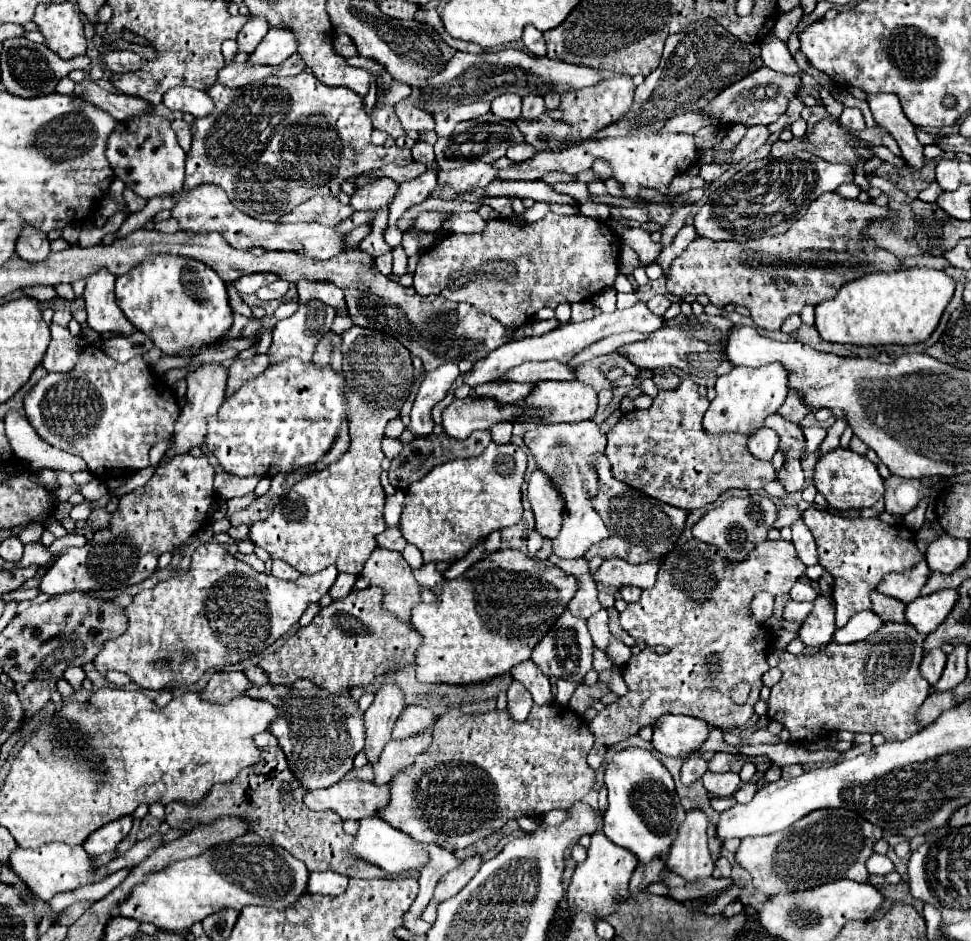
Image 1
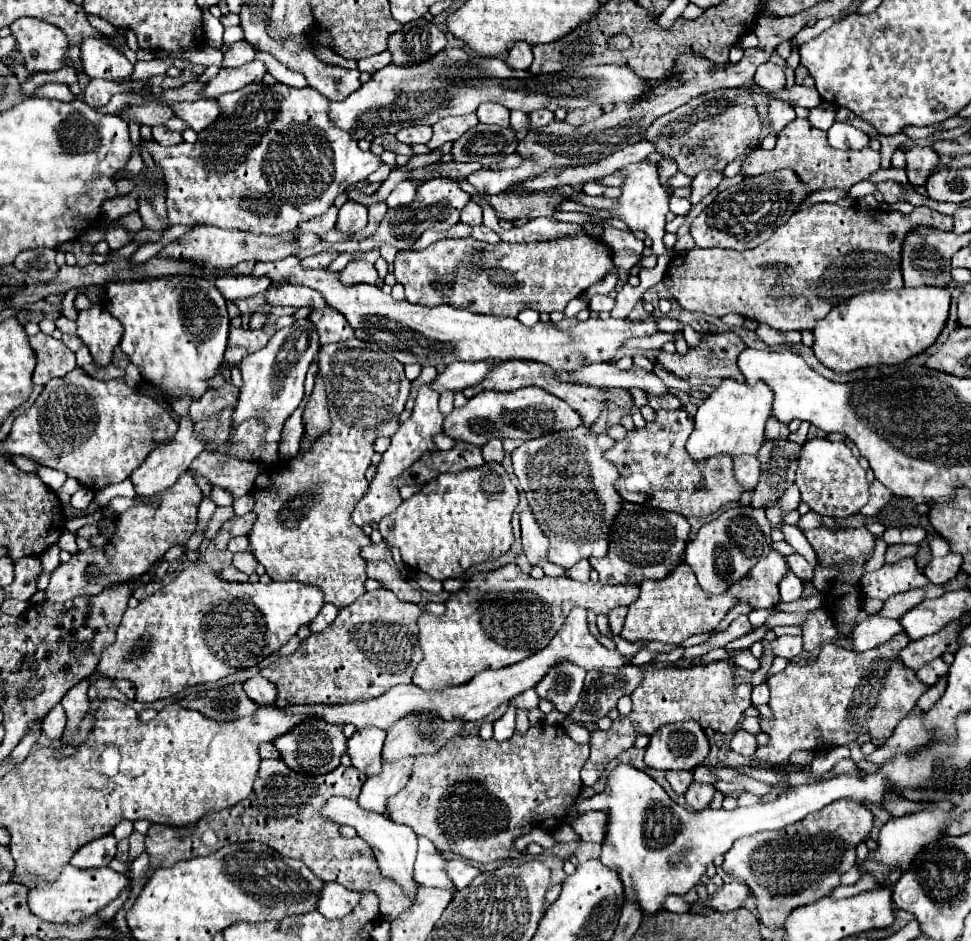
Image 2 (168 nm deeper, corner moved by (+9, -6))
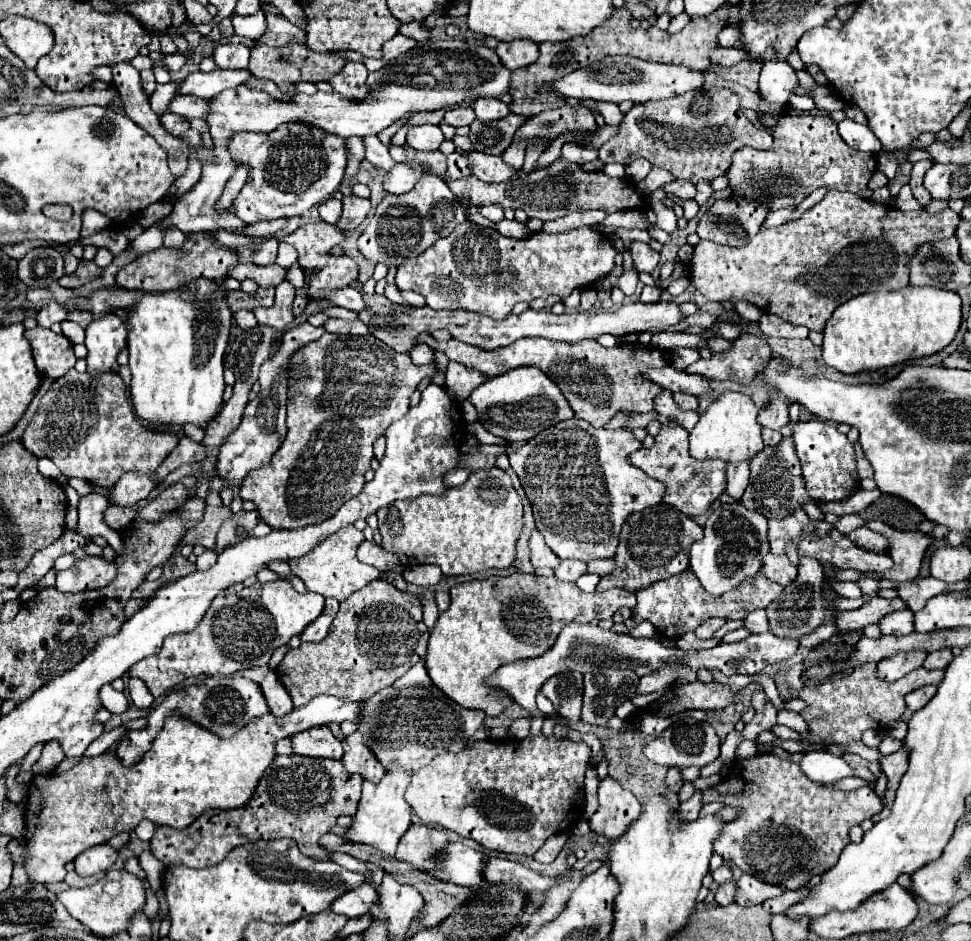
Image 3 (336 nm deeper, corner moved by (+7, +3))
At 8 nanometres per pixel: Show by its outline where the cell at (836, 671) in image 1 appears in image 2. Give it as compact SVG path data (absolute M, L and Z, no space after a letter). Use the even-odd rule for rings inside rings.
M900 633L892 641L864 653L828 643L822 645L814 663L790 663L784 671L768 679L768 707L772 709L774 719L760 719L760 725L762 731L770 735L770 745L758 747L756 755L752 757L742 757L734 751L728 751L724 761L700 765L700 769L694 771L694 783L716 781L716 777L710 773L712 767L752 765L754 761L764 765L780 765L790 759L792 751L828 750L828 747L846 745L860 735L870 735L876 739L890 737L898 721L910 713L918 697L928 689L928 685L924 685L916 673L896 661L896 649L904 649L906 643L910 643L906 633Z

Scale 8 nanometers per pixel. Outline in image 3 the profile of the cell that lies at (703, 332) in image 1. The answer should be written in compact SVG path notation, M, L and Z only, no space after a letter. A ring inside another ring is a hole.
M744 334L742 338L736 338L732 342L730 350L712 354L712 358L708 358L708 360L700 358L698 362L690 364L686 368L686 372L700 374L700 376L706 376L710 380L734 380L734 382L740 382L740 384L750 384L762 372L762 368L766 366L766 362L770 358L772 358L772 350L770 350L770 346L766 344L764 338L758 338L758 336L752 336L752 334Z

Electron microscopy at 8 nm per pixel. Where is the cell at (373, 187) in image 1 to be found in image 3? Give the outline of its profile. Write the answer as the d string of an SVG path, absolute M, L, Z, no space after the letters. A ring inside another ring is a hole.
M354 194L344 196L342 204L344 204L342 216L336 222L336 226L342 228L342 230L354 230L354 228L358 228L364 222L364 218L368 216L368 212L370 212L370 200L358 198Z

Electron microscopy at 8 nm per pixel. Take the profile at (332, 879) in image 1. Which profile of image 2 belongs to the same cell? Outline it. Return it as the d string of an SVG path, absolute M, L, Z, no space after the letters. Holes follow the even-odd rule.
M326 883L318 901L318 911L328 919L340 919L358 905L360 897L362 893L358 891L350 891L338 883Z

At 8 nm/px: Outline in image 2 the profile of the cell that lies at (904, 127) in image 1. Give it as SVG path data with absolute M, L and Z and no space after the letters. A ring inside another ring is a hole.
M912 147L906 149L906 173L908 181L916 187L924 185L928 175L940 165L938 153L930 147Z

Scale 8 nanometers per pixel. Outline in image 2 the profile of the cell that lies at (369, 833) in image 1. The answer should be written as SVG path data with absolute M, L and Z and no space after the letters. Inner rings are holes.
M420 837L418 841L418 859L414 865L414 879L418 885L448 889L456 893L452 879L446 873L446 857L432 845L430 839Z

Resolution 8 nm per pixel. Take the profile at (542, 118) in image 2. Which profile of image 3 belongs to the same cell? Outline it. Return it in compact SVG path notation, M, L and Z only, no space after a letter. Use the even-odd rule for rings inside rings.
M510 112L502 120L490 120L490 122L480 122L474 120L470 124L470 140L472 148L478 152L486 154L496 154L502 156L504 150L512 144L512 138L516 130L526 122L526 116L518 116Z

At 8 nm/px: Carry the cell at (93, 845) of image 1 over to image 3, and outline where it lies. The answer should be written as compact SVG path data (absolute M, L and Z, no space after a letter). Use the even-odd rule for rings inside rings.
M98 844L94 848L88 848L86 852L82 852L74 858L76 874L92 876L98 872L106 872L116 862L116 856L118 856L118 852L110 844Z

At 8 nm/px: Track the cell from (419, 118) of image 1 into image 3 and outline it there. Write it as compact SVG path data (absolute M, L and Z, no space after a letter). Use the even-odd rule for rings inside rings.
M432 124L412 126L406 136L406 144L416 150L436 150L440 148L442 140L444 140L444 134L440 126L432 126Z

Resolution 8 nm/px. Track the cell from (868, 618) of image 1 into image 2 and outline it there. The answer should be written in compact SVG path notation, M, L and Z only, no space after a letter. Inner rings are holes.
M868 617L864 623L860 623L852 631L852 645L854 651L862 653L868 649L874 649L886 641L890 641L894 635L904 633L900 621L896 619L882 619L882 617Z

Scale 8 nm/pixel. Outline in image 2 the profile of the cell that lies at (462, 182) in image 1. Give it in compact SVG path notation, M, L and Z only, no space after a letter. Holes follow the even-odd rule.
M430 179L416 189L416 197L410 205L388 209L384 219L380 221L374 235L360 241L360 251L380 249L382 245L392 245L396 251L406 251L426 229L434 231L450 231L460 221L460 211L470 201L468 193L464 193L450 179Z

